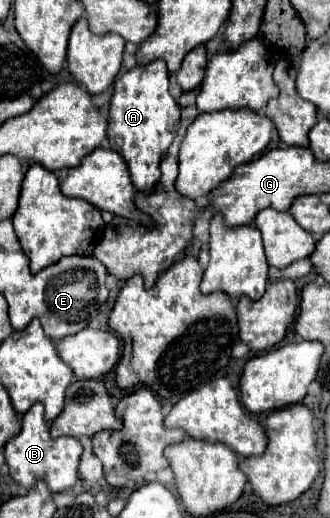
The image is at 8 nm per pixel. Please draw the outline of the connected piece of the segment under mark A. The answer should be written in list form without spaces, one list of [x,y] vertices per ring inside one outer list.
[[[154,60],[148,66],[136,66],[114,84],[110,100],[108,132],[110,148],[118,152],[132,176],[138,192],[148,192],[160,180],[160,160],[166,156],[172,140],[178,134],[180,106],[168,92],[168,68],[164,60]]]

